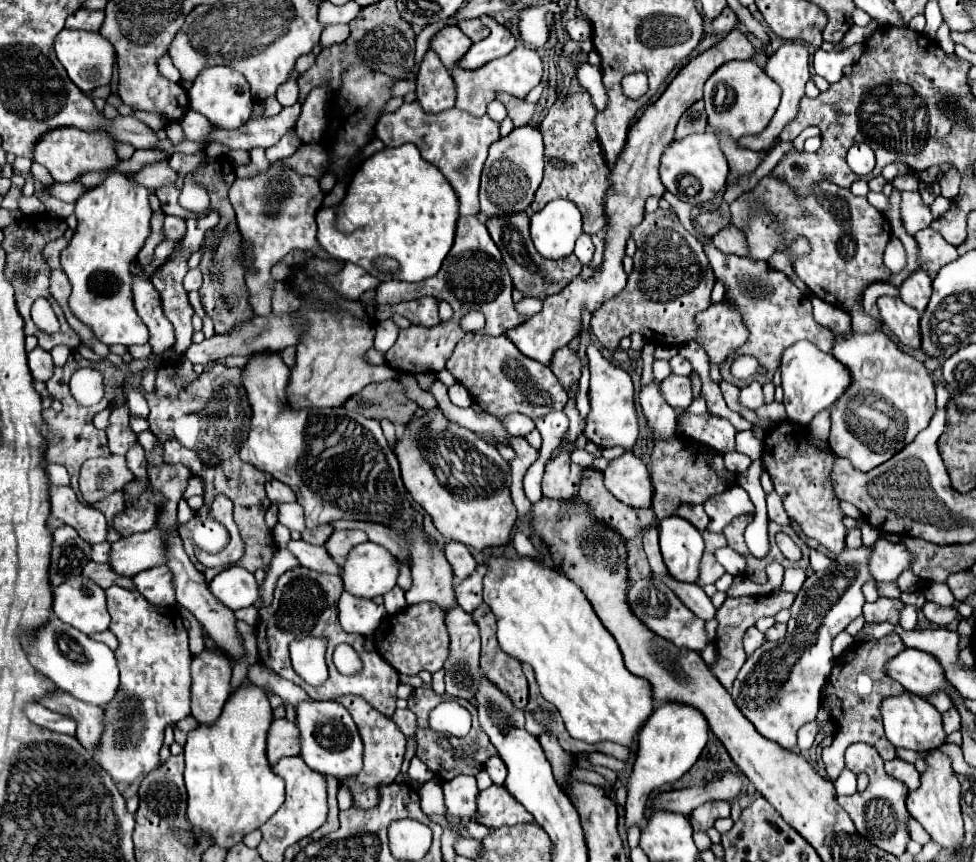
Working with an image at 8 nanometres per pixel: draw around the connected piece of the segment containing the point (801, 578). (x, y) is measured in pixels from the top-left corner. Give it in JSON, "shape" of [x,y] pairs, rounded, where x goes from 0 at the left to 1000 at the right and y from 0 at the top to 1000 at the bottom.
{"shape":[[[808,659],[804,661],[803,672],[800,679],[800,683],[792,687],[791,689],[798,689],[800,687],[817,688],[823,675],[825,675],[827,666],[824,660]]]}

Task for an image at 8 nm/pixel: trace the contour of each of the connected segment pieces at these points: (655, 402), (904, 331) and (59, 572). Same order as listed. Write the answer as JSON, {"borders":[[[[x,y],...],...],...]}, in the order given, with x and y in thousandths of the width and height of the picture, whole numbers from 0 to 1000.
{"borders":[[[[667,443],[657,450],[655,466],[659,473],[659,480],[669,499],[671,506],[685,508],[694,499],[694,480],[692,476],[683,469],[679,457],[675,457],[675,443]]],[[[903,343],[899,348],[901,355],[901,367],[905,376],[919,390],[919,394],[935,406],[944,404],[944,392],[942,392],[942,362],[933,355],[929,355],[923,346],[913,346],[913,343]]],[[[75,624],[63,633],[56,633],[50,659],[52,680],[60,680],[60,675],[67,675],[69,671],[83,666],[85,657],[91,650],[93,650],[93,631],[89,631],[83,624]]]]}

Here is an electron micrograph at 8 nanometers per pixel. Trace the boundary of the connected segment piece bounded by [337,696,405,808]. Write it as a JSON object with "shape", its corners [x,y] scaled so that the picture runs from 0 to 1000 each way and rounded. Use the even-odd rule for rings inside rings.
{"shape":[[[351,807],[351,810],[345,810],[345,814],[358,824],[358,828],[362,831],[362,835],[368,845],[372,863],[374,863],[374,889],[372,889],[372,893],[364,903],[353,905],[353,907],[362,912],[362,923],[364,923],[362,933],[364,935],[382,937],[388,930],[386,912],[405,907],[405,903],[411,896],[411,884],[413,884],[413,875],[415,875],[415,852],[407,845],[407,840],[401,833],[388,828],[382,819],[378,819],[378,814],[374,810]]]}

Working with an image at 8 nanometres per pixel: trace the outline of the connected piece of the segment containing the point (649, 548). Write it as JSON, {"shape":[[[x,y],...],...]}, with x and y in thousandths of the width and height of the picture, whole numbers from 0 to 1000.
{"shape":[[[663,613],[659,619],[659,638],[665,647],[667,661],[673,666],[683,666],[683,659],[679,654],[677,640],[675,640],[675,615],[673,613]]]}

